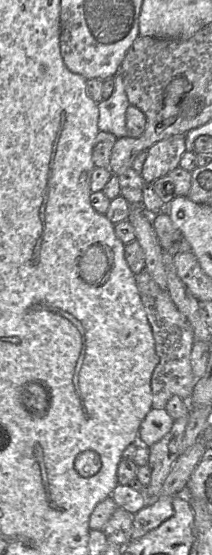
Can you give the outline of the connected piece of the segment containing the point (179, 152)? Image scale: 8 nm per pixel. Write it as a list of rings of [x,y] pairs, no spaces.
[[[174,135],[152,145],[147,150],[141,177],[146,183],[167,175],[179,166],[185,149],[185,135]]]

